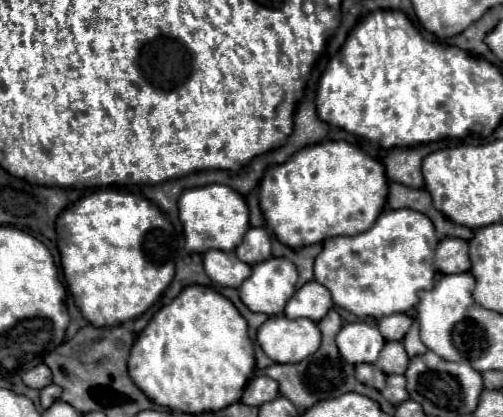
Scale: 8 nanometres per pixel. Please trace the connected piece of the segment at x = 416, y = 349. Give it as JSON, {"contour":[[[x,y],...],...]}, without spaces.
{"contour":[[[416,321],[412,323],[412,329],[410,329],[410,333],[406,335],[406,339],[404,339],[404,349],[406,349],[408,357],[416,357],[416,355],[422,355],[422,353],[428,351],[426,345],[420,341],[420,335],[418,335],[418,323],[416,323]]]}

